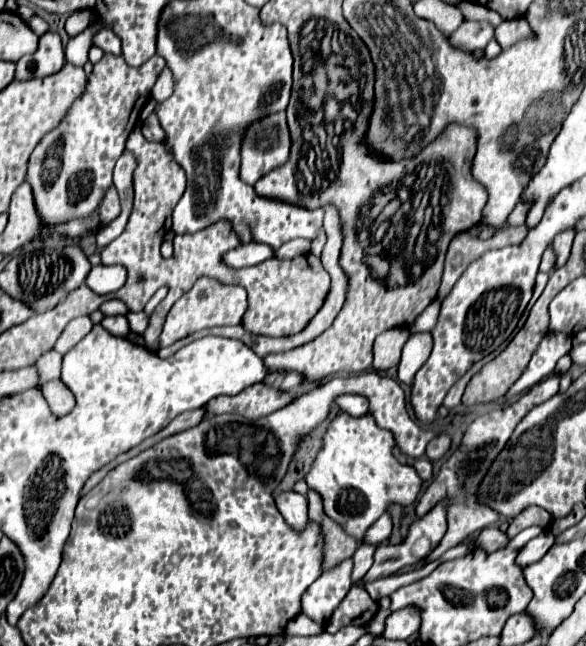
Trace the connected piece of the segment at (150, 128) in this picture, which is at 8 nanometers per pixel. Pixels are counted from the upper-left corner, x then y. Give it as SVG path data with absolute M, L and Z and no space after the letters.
M155 112L144 121L142 133L148 141L162 141L164 139L164 131L160 129L160 123Z

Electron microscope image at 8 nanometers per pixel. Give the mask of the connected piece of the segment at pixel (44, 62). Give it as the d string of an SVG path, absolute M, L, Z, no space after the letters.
M44 33L38 41L38 49L30 55L24 55L16 63L16 81L28 81L28 79L40 79L58 73L62 65L66 63L64 47L58 37L58 33Z

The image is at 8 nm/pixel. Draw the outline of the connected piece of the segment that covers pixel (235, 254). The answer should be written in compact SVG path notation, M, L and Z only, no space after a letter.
M250 243L250 245L238 245L230 251L226 251L222 255L222 261L228 267L234 269L242 269L242 267L250 267L250 265L258 265L262 263L266 257L272 257L274 251L268 245L262 243Z

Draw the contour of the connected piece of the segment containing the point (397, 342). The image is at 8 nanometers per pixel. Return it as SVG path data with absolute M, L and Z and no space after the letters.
M390 328L380 337L376 337L374 345L374 369L376 371L386 371L390 367L398 367L400 357L402 357L402 347L408 341L410 331L406 328Z

